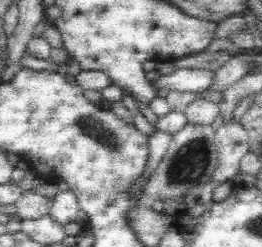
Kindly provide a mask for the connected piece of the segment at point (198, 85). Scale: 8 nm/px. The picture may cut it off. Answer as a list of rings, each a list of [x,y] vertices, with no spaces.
[[[181,68],[180,70],[172,71],[168,75],[153,76],[154,88],[161,86],[169,88],[169,90],[191,91],[198,92],[210,89],[216,82],[216,69],[206,68]]]

